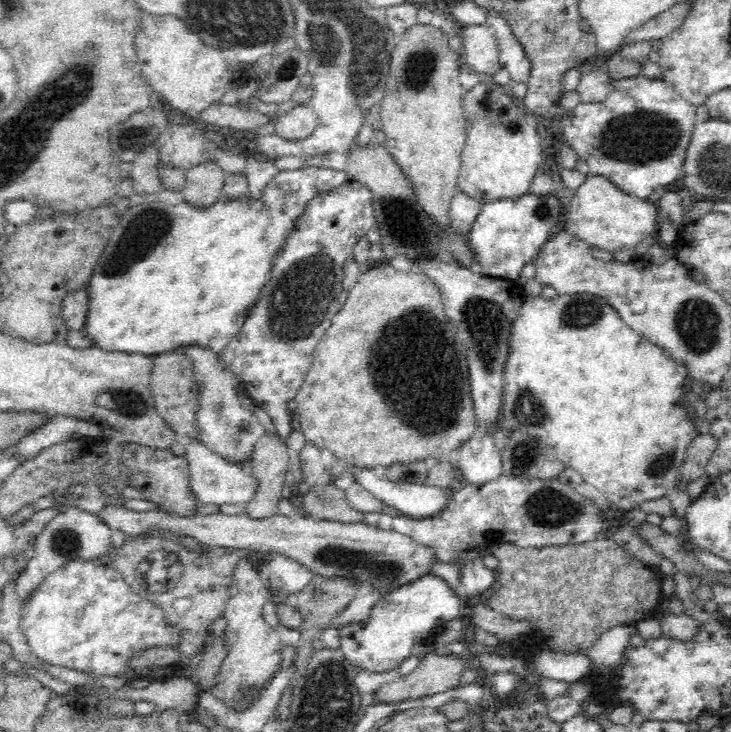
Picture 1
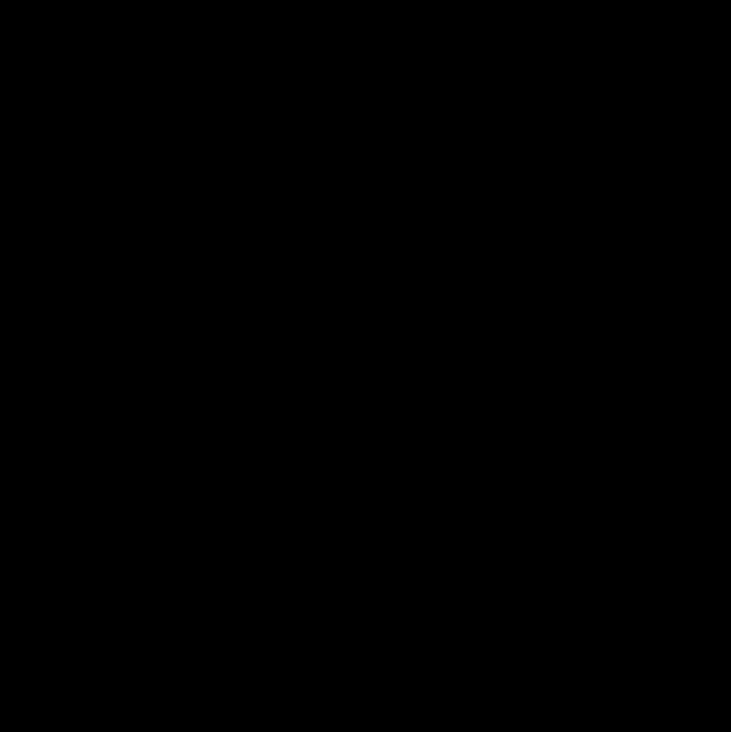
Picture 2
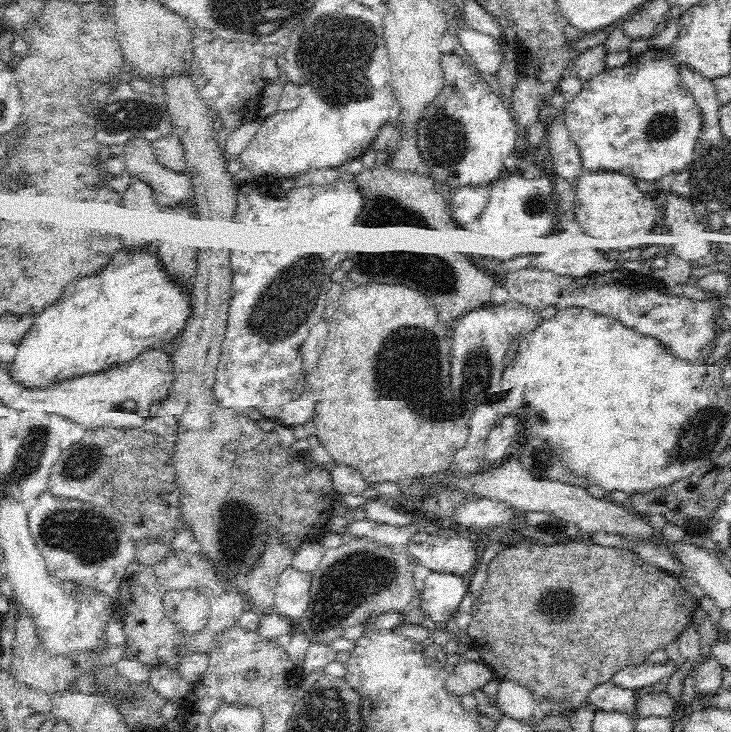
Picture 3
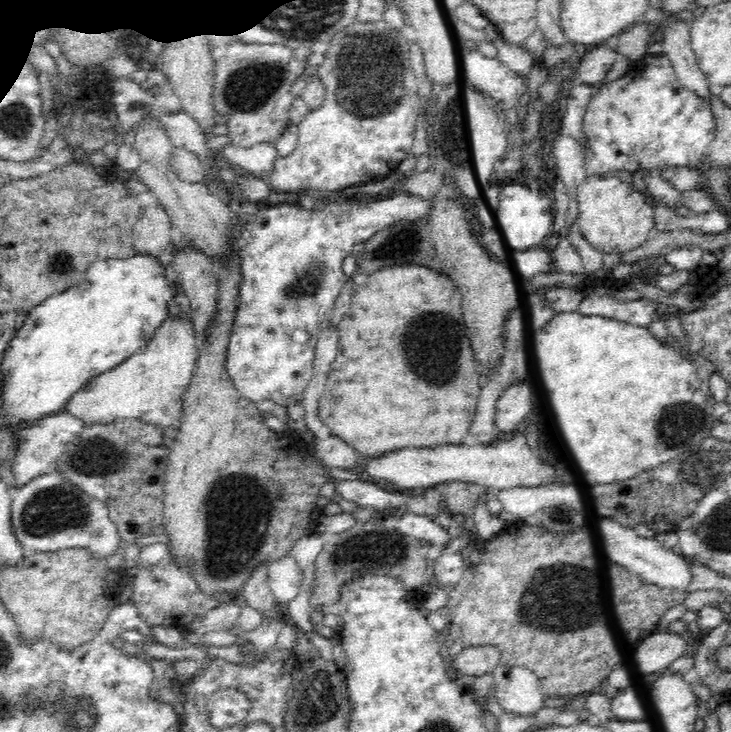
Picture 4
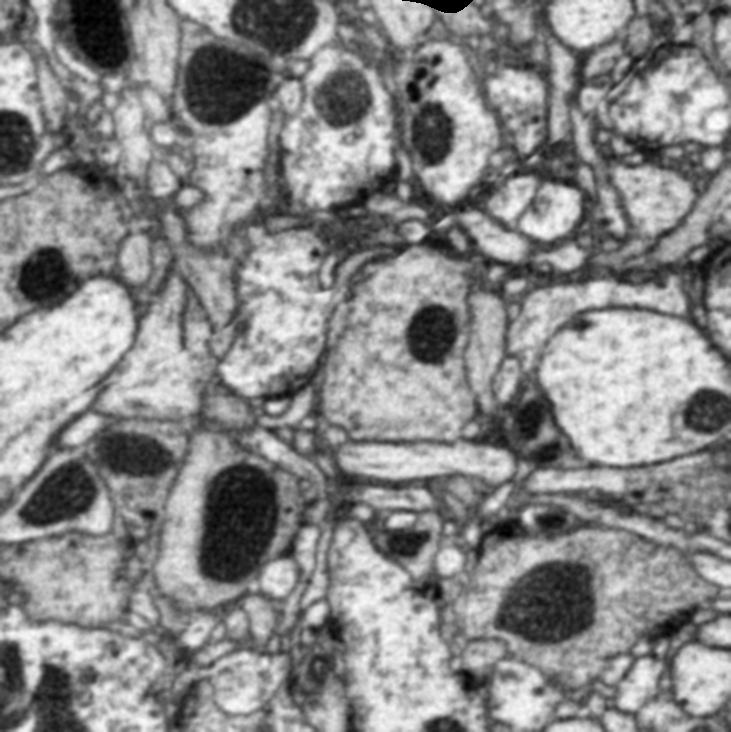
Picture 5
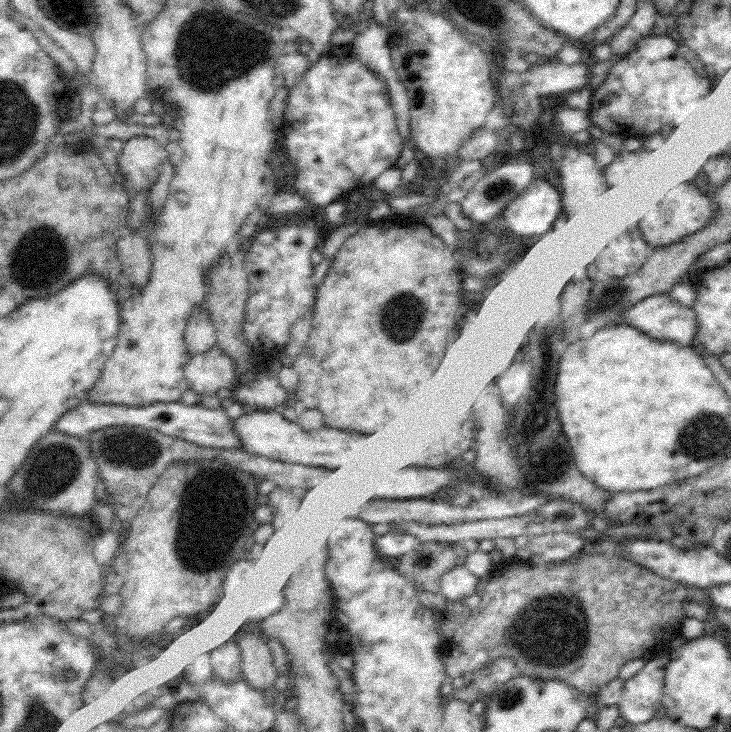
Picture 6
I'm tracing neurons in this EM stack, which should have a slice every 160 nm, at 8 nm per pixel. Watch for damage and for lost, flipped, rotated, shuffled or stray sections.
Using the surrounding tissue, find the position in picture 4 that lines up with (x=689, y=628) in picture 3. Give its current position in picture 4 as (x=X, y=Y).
(x=655, y=625)

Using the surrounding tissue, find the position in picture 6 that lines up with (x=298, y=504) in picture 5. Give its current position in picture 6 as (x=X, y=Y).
(x=274, y=498)

